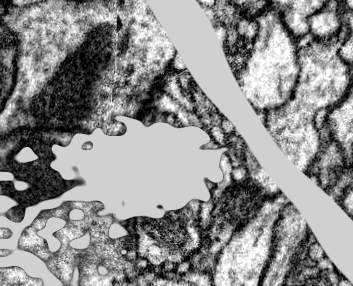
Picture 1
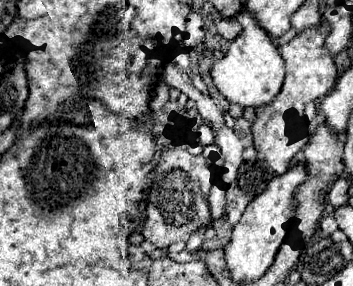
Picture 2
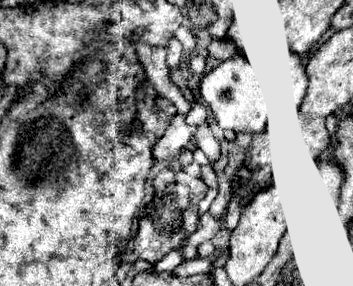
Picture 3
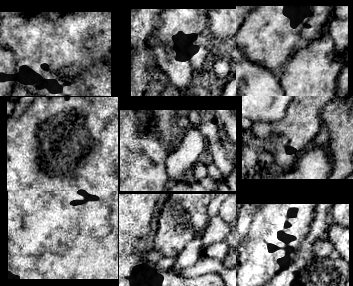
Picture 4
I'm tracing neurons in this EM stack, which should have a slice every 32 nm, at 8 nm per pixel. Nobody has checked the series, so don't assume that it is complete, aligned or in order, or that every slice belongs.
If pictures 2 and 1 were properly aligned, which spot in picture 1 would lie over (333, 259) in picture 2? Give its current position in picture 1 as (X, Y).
(318, 284)

